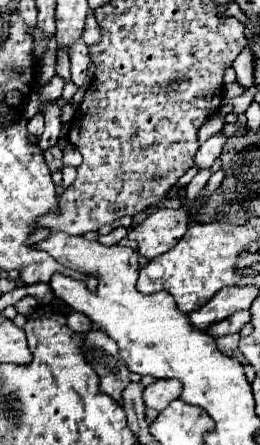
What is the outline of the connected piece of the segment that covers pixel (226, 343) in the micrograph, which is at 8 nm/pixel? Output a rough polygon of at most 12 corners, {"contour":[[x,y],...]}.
{"contour":[[238,333],[222,335],[216,345],[224,355],[242,359]]}

